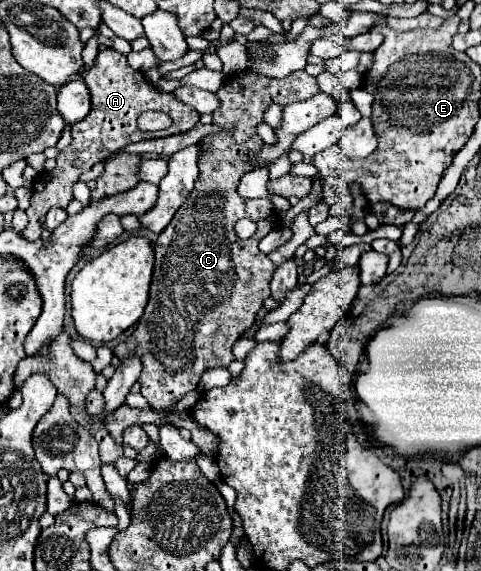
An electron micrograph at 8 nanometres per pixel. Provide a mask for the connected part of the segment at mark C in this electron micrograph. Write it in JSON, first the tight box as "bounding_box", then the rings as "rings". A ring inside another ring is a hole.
{"bounding_box":[114,71,320,409],"rings":[[[296,71],[286,79],[266,79],[264,75],[234,73],[224,85],[216,91],[220,107],[214,111],[214,123],[222,125],[220,133],[206,135],[200,141],[200,175],[188,199],[176,211],[168,227],[158,235],[154,243],[156,263],[150,283],[150,297],[144,309],[144,315],[138,319],[134,333],[120,341],[114,349],[118,359],[128,359],[136,355],[142,363],[142,373],[138,383],[142,385],[142,395],[154,409],[164,409],[174,405],[184,393],[194,391],[202,373],[210,367],[228,367],[234,361],[232,345],[238,337],[252,327],[256,313],[262,309],[266,297],[270,297],[270,275],[274,273],[274,263],[258,249],[258,241],[276,227],[274,207],[270,199],[244,199],[236,193],[236,185],[244,173],[250,171],[246,167],[246,151],[258,151],[262,147],[262,139],[256,133],[256,123],[262,121],[266,107],[274,101],[280,105],[288,105],[292,101],[310,99],[320,91],[316,77],[310,77],[306,71]],[[242,218],[252,219],[258,223],[258,231],[250,239],[236,237],[236,221]]]}

